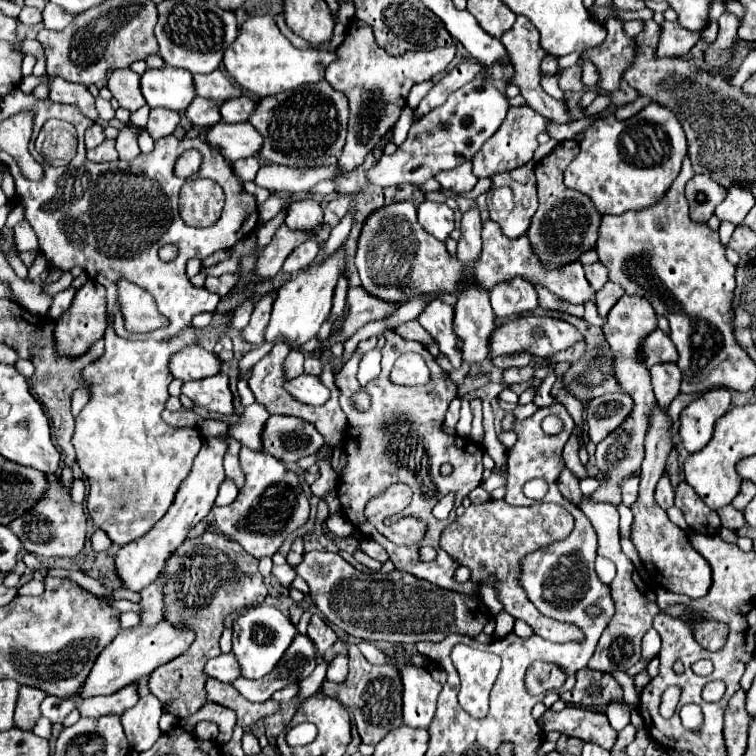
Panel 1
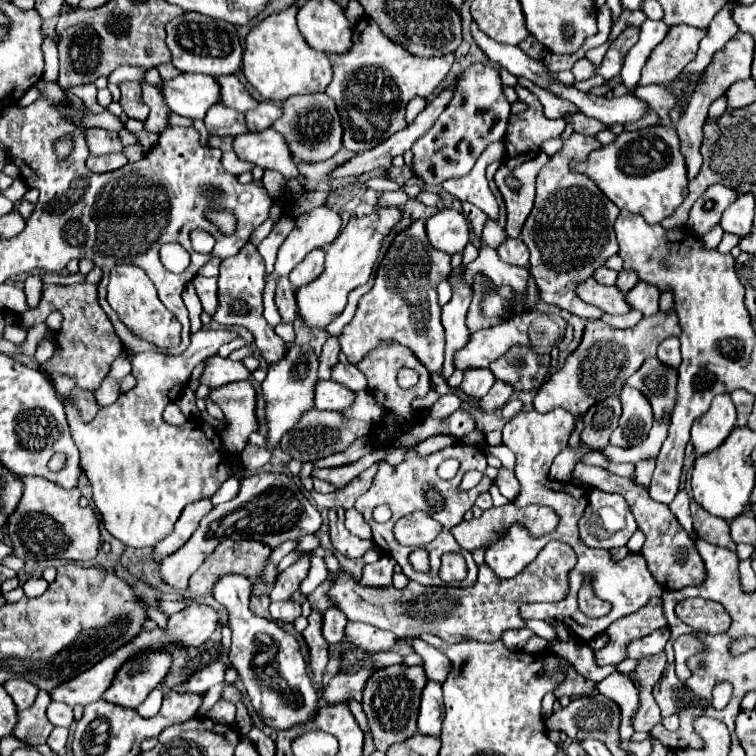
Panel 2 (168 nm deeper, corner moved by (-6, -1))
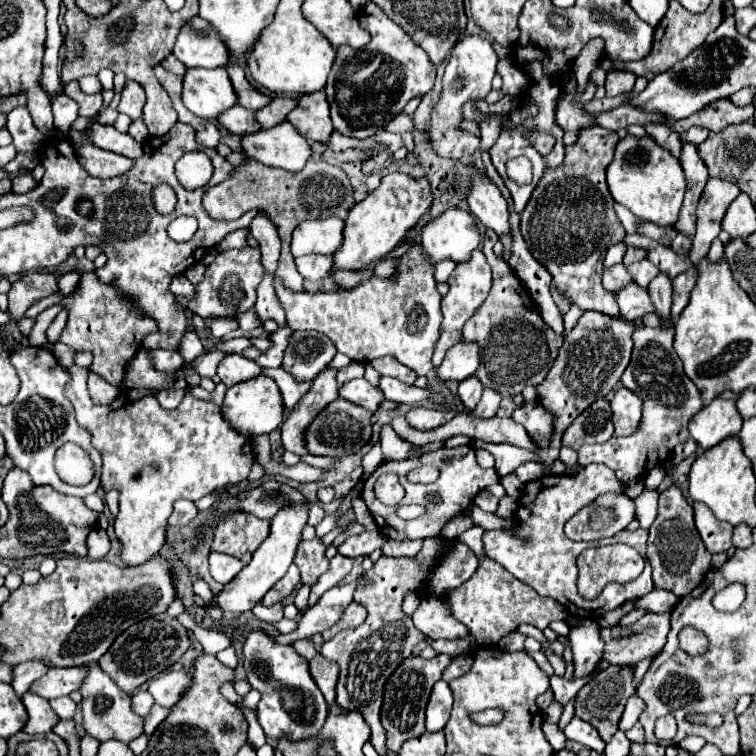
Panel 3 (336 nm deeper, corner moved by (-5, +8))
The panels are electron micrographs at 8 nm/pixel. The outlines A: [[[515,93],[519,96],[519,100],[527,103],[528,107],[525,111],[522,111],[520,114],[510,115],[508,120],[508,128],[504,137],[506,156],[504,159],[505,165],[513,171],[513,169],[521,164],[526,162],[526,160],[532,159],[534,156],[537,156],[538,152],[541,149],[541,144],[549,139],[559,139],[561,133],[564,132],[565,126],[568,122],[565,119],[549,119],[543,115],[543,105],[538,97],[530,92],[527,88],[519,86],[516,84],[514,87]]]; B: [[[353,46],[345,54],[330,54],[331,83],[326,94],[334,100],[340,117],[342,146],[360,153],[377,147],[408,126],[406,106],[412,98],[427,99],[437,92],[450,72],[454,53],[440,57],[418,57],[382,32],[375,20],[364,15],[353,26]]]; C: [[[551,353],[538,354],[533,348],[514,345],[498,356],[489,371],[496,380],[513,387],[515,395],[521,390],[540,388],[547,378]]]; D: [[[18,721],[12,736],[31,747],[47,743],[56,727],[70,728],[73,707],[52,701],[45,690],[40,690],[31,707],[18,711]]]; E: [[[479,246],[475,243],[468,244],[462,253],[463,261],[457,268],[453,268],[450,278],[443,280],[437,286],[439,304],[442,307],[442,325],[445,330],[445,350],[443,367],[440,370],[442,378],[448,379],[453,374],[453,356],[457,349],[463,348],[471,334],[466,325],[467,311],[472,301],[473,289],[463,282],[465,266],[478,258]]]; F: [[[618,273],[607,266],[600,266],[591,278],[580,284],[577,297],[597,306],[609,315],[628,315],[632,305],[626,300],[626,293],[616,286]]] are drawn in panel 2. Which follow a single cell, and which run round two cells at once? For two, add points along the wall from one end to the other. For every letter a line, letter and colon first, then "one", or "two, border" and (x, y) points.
A: one
B: one
C: one
D: two, border (51, 700), (45, 710), (45, 715), (56, 726)
E: two, border (450, 277), (451, 297), (441, 306)
F: two, border (592, 276), (597, 282), (604, 285), (615, 285)

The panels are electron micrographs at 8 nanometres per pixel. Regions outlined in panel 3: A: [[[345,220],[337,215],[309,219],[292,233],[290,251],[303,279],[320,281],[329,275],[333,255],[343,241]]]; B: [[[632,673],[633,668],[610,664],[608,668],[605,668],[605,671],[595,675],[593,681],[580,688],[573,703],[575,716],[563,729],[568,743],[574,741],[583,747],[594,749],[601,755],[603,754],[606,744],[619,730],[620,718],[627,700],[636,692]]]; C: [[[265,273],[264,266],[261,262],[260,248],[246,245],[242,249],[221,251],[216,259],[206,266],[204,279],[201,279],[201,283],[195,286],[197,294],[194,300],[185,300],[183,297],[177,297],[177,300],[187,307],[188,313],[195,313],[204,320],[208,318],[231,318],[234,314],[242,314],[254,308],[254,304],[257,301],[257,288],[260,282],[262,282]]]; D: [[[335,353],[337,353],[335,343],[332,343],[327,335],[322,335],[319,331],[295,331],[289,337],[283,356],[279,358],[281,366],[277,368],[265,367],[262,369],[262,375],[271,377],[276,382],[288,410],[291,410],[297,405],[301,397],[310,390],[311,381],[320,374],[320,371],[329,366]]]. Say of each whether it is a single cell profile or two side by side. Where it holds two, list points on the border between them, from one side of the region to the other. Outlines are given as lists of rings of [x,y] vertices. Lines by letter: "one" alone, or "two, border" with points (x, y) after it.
A: two, border (332, 256), (325, 253), (310, 253), (295, 257)
B: two, border (574, 716), (586, 720), (606, 743)
C: one
D: two, border (280, 367), (299, 383), (307, 380), (310, 381)

